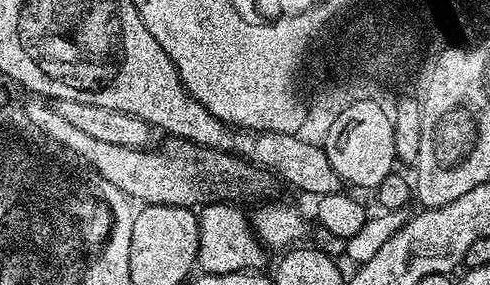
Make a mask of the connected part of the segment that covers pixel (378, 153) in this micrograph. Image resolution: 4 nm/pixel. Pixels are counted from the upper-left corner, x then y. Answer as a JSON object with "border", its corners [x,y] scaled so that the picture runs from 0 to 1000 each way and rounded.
{"border":[[[761,354],[720,358],[680,432],[657,523],[702,649],[718,646],[724,660],[778,656],[798,586],[810,575],[804,442],[792,382]]]}

